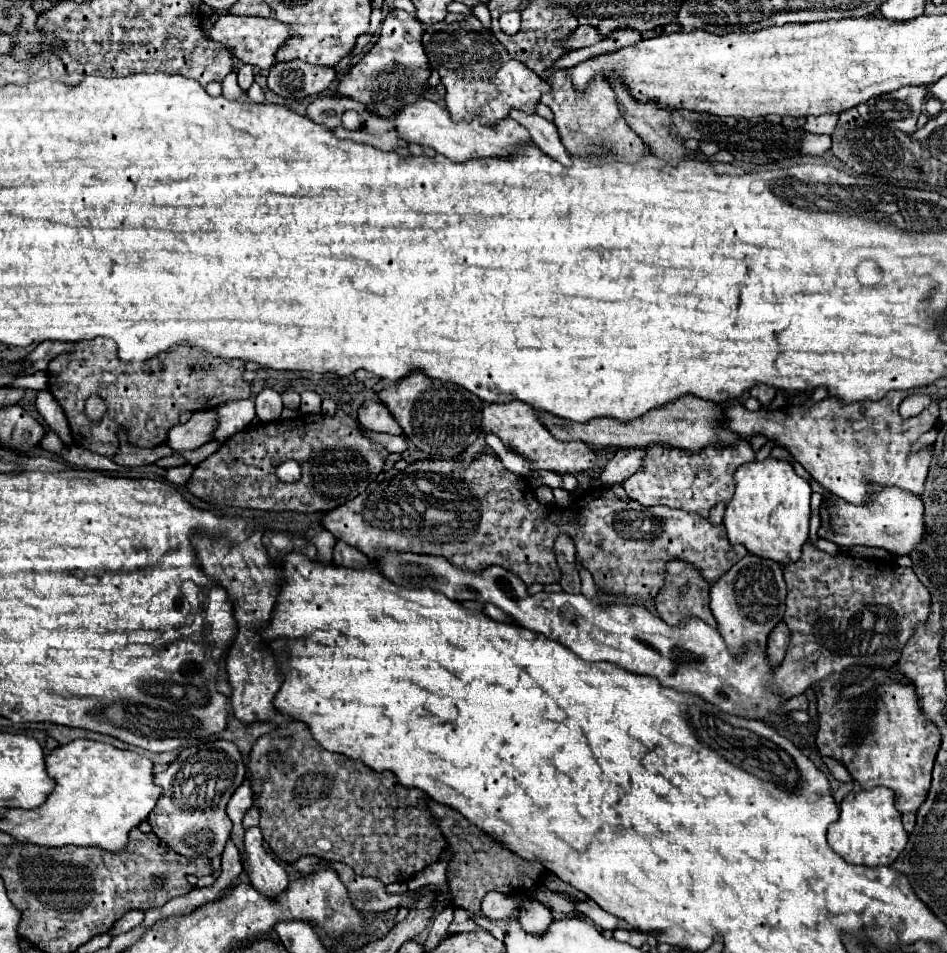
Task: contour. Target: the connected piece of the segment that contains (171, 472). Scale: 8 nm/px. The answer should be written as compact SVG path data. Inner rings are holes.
M190 464L180 466L180 468L168 468L166 474L164 474L164 478L166 478L168 482L172 482L172 484L186 484L188 478L192 476L192 470L194 470L194 468L192 468Z

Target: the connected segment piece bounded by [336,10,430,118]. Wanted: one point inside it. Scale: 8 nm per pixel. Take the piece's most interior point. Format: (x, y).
(396, 71)

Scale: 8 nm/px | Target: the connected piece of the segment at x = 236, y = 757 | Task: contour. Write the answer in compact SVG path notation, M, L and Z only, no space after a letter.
M214 740L184 748L162 774L154 776L154 784L162 788L162 796L148 816L152 832L182 856L220 856L232 830L226 804L244 778L246 766L234 742Z

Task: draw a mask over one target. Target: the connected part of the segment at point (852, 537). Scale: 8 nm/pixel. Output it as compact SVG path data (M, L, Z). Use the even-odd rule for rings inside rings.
M878 488L878 492L874 492L874 500L864 506L850 504L838 496L824 498L820 516L822 524L818 528L818 536L838 546L862 544L884 548L892 554L910 554L924 534L922 500L918 496L910 496L910 492L902 492L900 488Z

